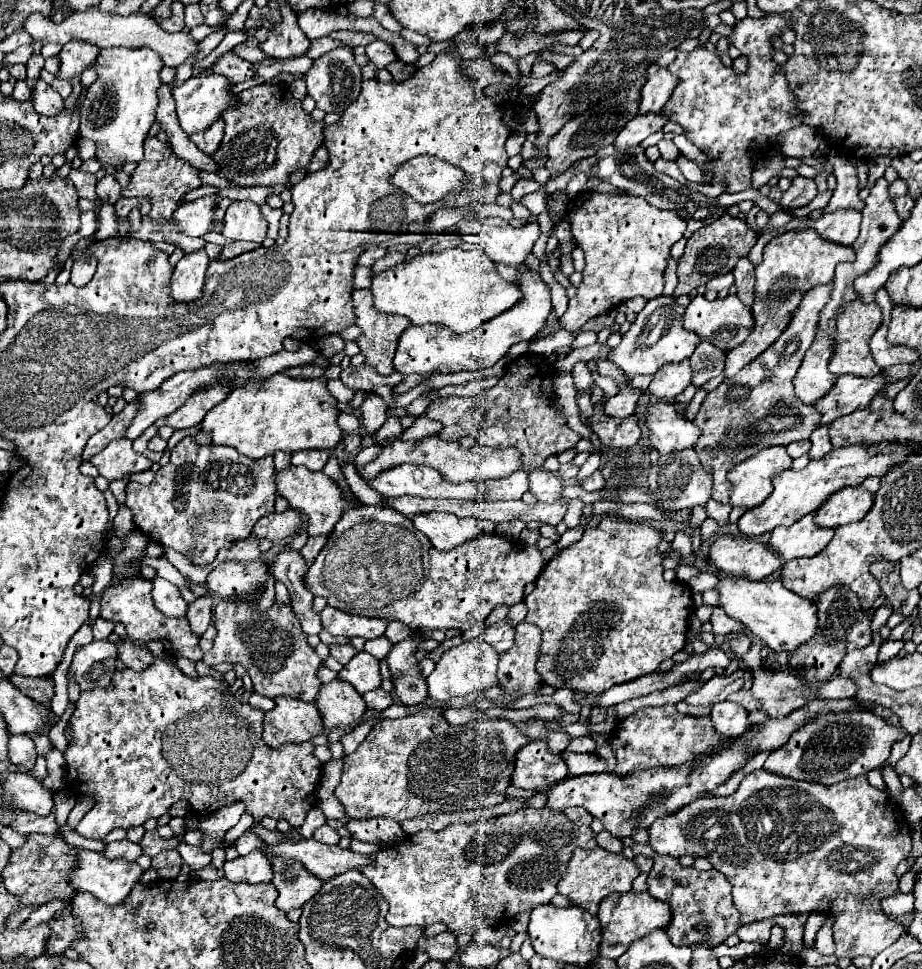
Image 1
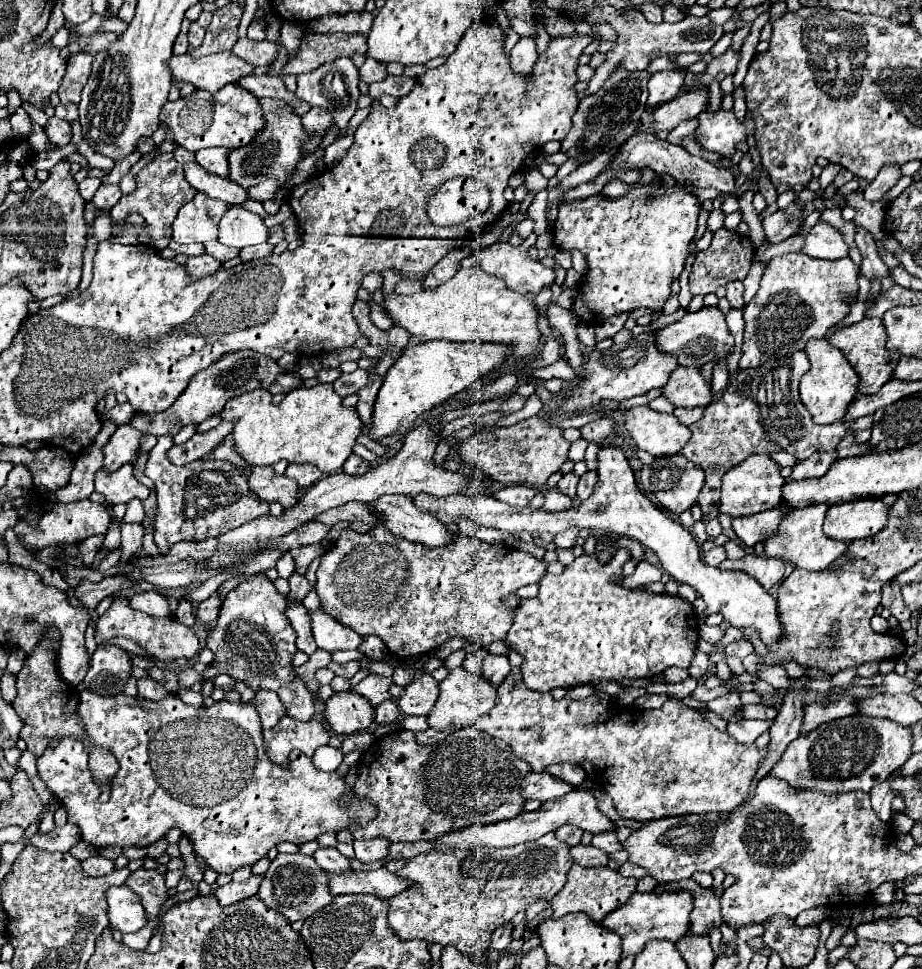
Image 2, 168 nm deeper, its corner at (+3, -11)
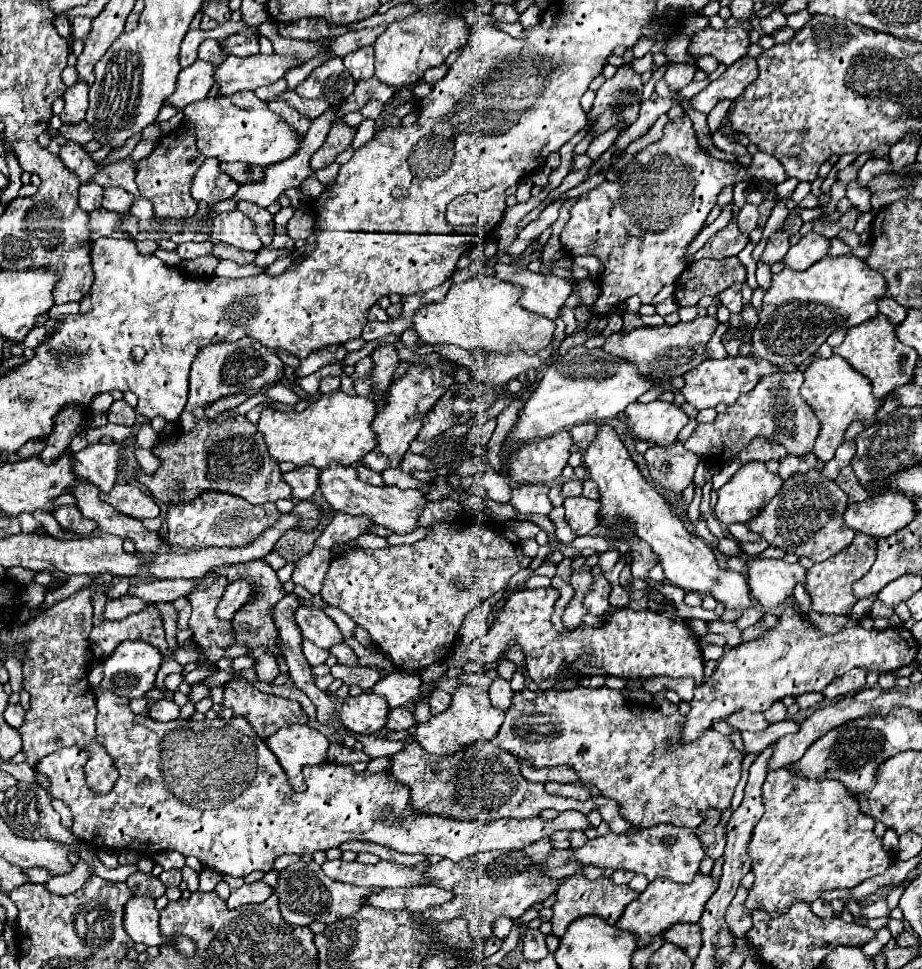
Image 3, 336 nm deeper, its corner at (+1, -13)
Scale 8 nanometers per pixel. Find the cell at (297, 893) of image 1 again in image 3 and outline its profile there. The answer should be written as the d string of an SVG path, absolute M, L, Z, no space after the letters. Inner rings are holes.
M297 861L297 863L289 865L287 869L279 871L277 887L273 893L279 897L279 909L281 909L281 915L287 923L309 925L311 921L333 923L337 919L351 917L361 907L361 899L365 895L369 895L371 891L375 891L375 889L355 887L355 885L347 885L347 883L339 883L339 881L329 879L321 871L321 865L317 865L315 861L311 861L311 863Z

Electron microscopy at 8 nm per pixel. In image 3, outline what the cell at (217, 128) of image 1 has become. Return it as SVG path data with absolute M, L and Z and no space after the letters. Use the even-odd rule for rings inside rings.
M207 157L197 169L193 185L191 185L191 195L197 201L207 201L207 203L217 203L233 197L237 193L239 185L233 177L221 171L221 163L215 157Z

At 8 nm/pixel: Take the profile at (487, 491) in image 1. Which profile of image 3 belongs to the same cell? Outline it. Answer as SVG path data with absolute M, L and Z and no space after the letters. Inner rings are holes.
M519 485L511 491L511 505L519 513L539 513L539 515L549 515L551 501L547 497L549 487L545 485Z

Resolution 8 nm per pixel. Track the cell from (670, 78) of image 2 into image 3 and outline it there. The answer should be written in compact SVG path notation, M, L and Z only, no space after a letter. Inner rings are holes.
M671 63L669 69L667 69L667 73L665 73L665 83L669 85L669 89L679 91L681 87L685 87L687 83L693 81L695 71L697 71L695 65L683 65L683 63L675 65L675 63Z

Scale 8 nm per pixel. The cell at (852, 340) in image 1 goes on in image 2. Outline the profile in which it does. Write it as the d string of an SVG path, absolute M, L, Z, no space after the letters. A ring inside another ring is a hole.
M863 319L845 329L837 329L829 339L829 343L833 347L841 349L843 355L847 357L847 361L851 363L851 367L859 373L859 377L861 377L859 391L861 393L869 393L869 395L877 393L893 377L893 371L901 359L901 351L889 351L885 347L885 341L887 341L887 335L885 335L885 327L883 327L881 319Z

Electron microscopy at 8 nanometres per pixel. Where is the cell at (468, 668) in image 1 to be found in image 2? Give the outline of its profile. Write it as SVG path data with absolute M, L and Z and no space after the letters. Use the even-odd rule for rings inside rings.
M463 667L453 669L447 679L439 683L439 699L429 713L429 727L437 731L457 731L465 727L475 727L479 719L495 707L495 687L487 683L483 677L475 677L467 673Z

